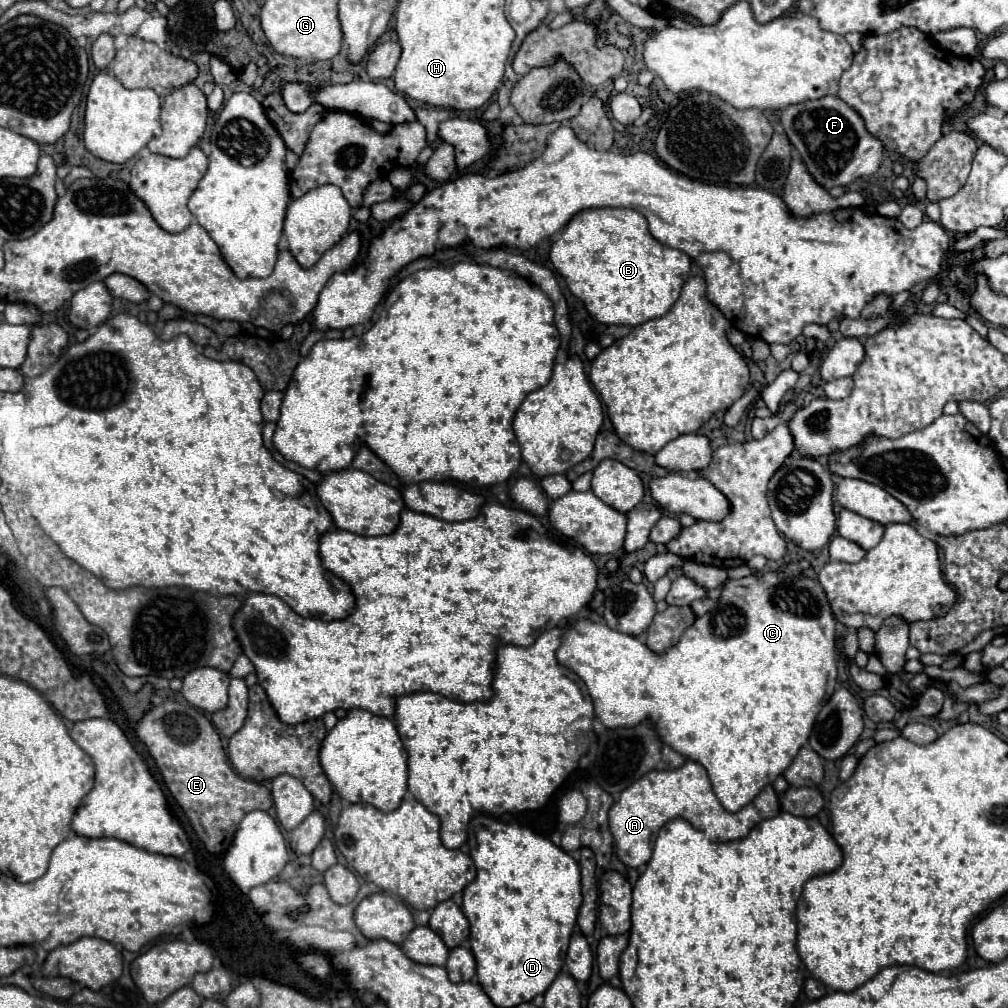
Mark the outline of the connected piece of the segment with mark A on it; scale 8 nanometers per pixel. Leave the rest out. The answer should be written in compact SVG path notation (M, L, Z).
M687 760L677 770L651 770L641 780L623 790L619 802L609 810L609 828L615 838L617 858L625 866L639 868L645 866L647 860L651 860L655 836L659 834L659 828L669 820L687 820L693 828L703 830L711 842L731 842L743 840L743 836L749 836L751 828L759 824L759 820L767 820L767 816L779 816L779 812L779 798L773 786L765 786L753 802L749 802L735 814L723 810L711 790L705 768L693 760Z

